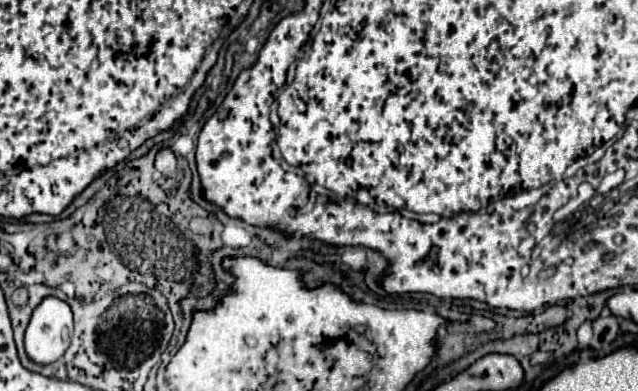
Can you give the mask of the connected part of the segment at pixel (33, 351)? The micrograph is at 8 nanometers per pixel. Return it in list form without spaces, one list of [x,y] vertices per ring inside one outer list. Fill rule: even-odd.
[[[44,297],[34,309],[24,345],[34,363],[52,363],[64,355],[70,345],[72,309],[58,297]]]

